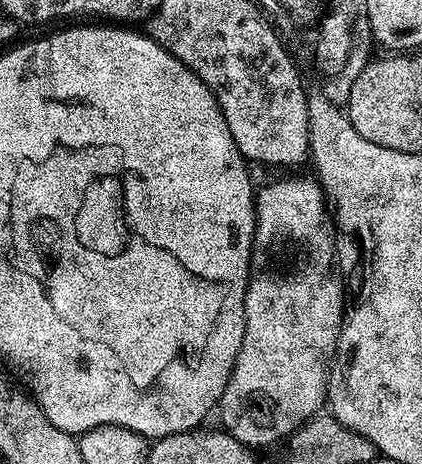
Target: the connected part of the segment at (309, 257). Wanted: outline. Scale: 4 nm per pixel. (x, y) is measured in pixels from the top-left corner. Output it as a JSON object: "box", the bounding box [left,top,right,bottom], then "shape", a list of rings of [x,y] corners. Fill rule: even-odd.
{"box":[218,178,346,448],"shape":[[[284,178],[261,190],[259,187],[254,194],[256,227],[248,265],[248,287],[244,289],[242,348],[218,407],[219,425],[234,440],[253,448],[283,443],[325,409],[330,367],[346,317],[344,286],[335,268],[328,266],[336,254],[338,230],[319,182],[308,178]]]}

